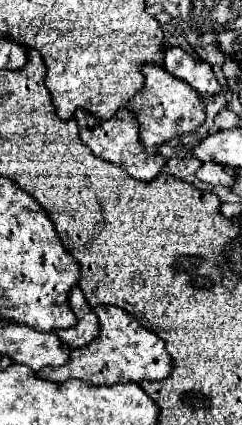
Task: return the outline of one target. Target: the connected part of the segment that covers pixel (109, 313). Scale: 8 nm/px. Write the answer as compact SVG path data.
M96 307L94 313L100 321L100 335L78 349L72 349L70 361L62 367L48 367L40 369L36 375L52 381L52 383L64 383L70 379L80 379L90 385L116 385L116 383L140 383L140 381L160 381L166 379L172 371L172 357L164 347L164 341L156 337L150 329L142 327L128 311L120 307Z

